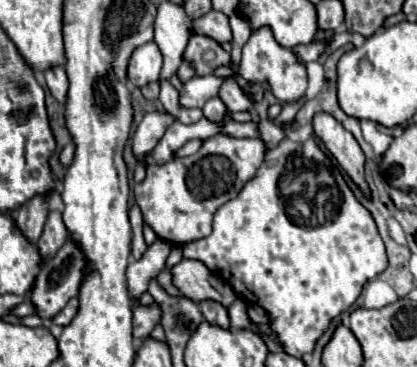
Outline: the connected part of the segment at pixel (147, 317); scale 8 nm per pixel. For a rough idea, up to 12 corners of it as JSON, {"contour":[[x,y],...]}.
{"contour":[[159,306],[133,310],[133,336],[145,340],[157,322]]}

